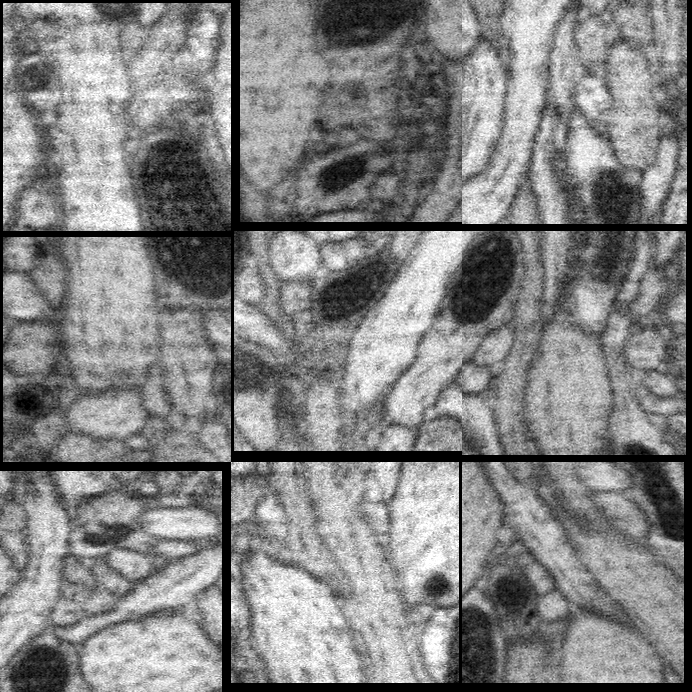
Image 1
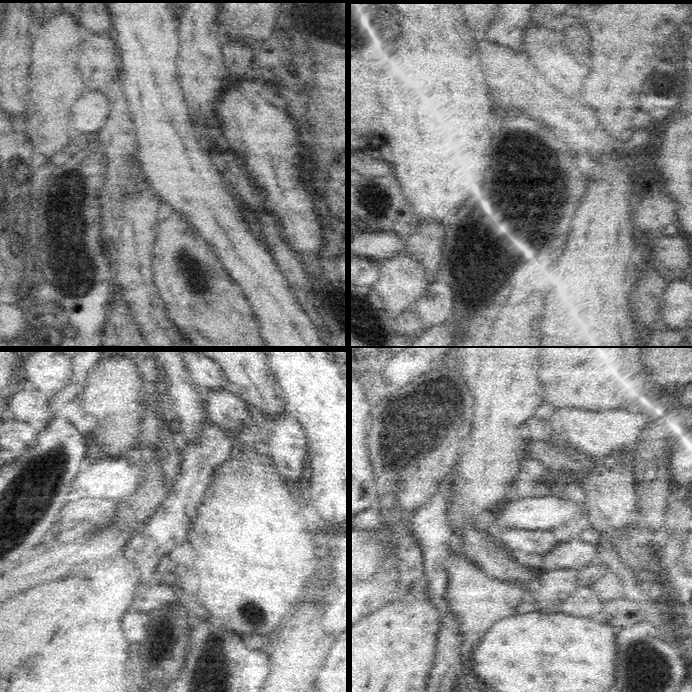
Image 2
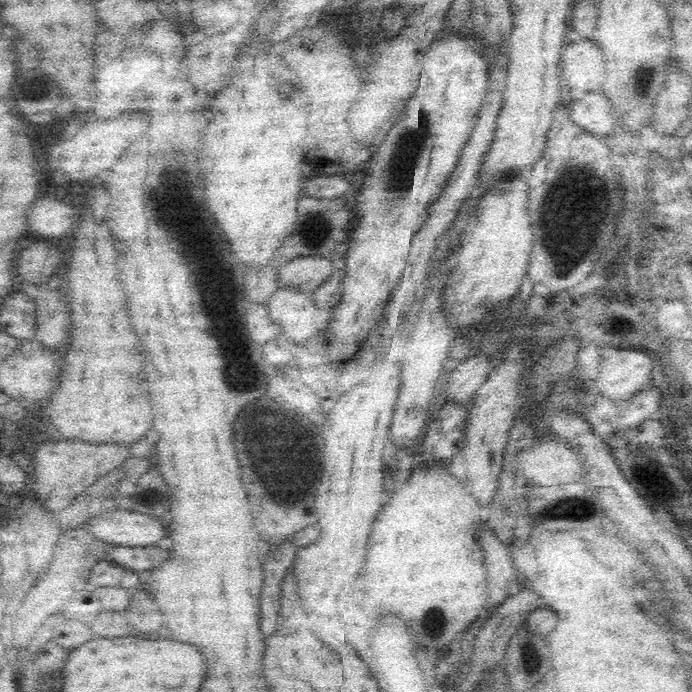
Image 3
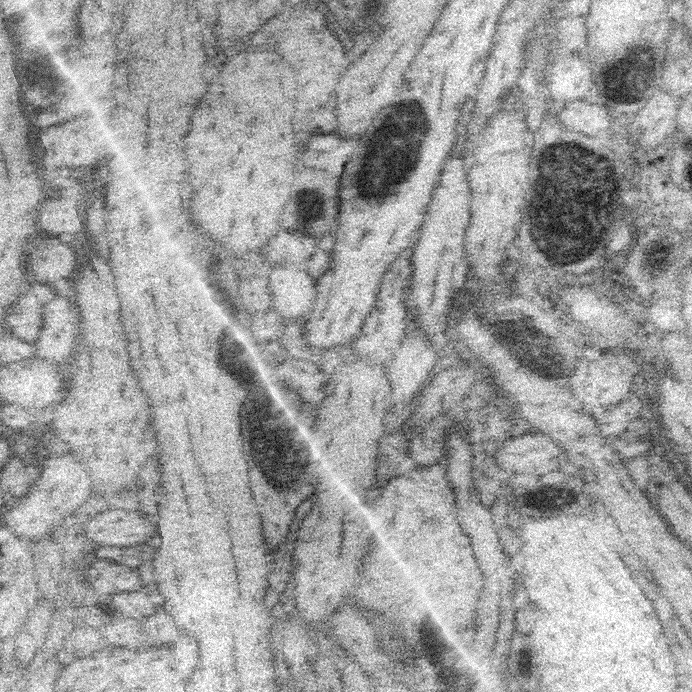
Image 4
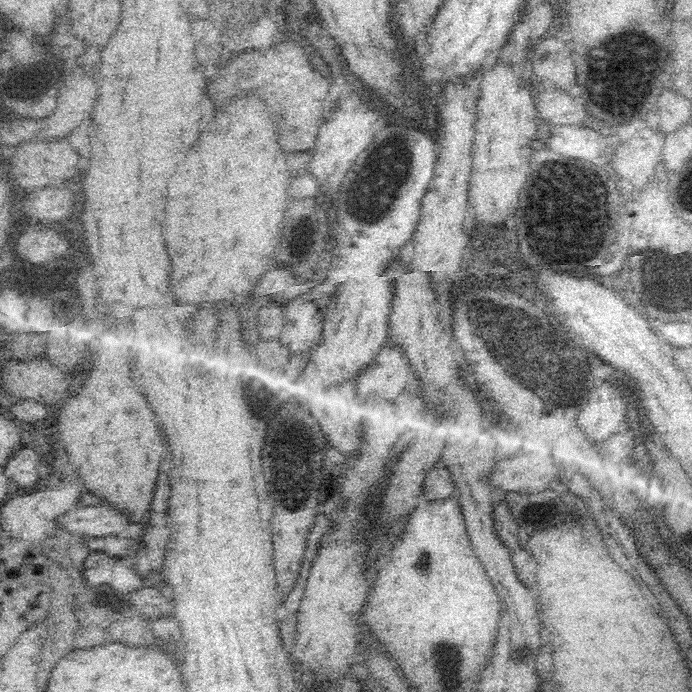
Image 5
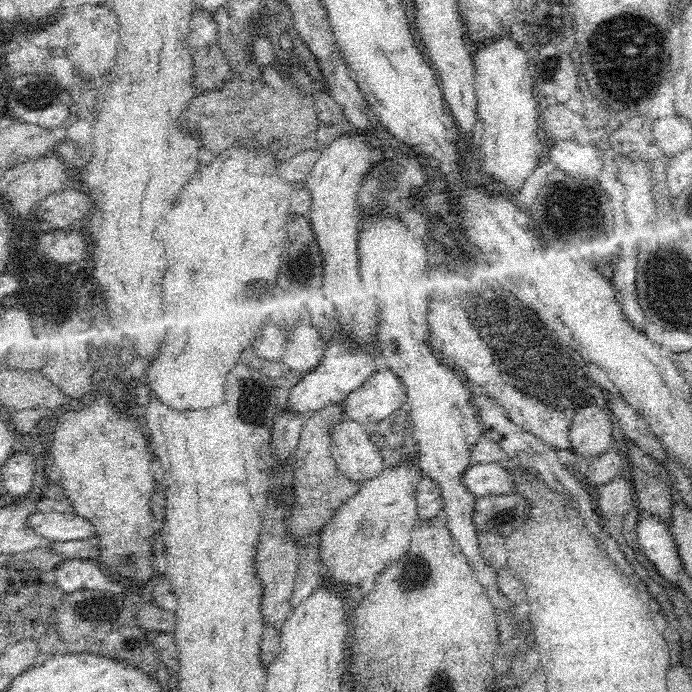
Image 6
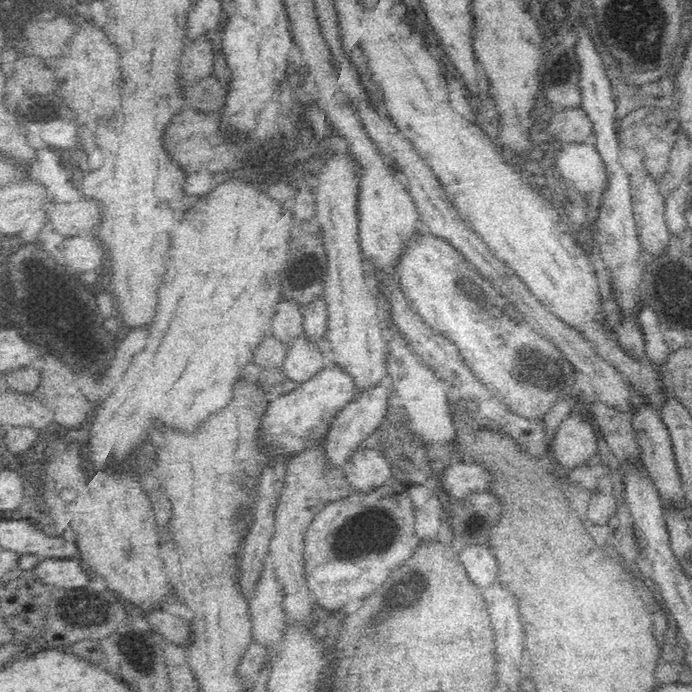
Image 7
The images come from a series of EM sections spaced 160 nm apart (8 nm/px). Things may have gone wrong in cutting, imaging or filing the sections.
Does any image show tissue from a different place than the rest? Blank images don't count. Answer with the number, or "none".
none

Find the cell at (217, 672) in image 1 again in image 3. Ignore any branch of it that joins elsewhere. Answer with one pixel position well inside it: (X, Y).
(121, 687)

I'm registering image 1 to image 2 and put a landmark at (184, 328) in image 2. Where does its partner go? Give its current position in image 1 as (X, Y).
(496, 324)

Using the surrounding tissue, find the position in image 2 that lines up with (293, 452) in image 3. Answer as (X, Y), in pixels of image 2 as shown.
(400, 439)

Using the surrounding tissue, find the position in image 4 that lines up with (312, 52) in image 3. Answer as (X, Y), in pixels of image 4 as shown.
(306, 27)

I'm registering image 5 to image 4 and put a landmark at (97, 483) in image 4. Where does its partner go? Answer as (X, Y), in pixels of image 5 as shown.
(103, 468)

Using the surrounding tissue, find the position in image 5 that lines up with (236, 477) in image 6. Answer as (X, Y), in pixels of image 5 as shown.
(242, 478)

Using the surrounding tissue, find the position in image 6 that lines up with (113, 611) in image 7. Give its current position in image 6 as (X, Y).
(115, 619)

